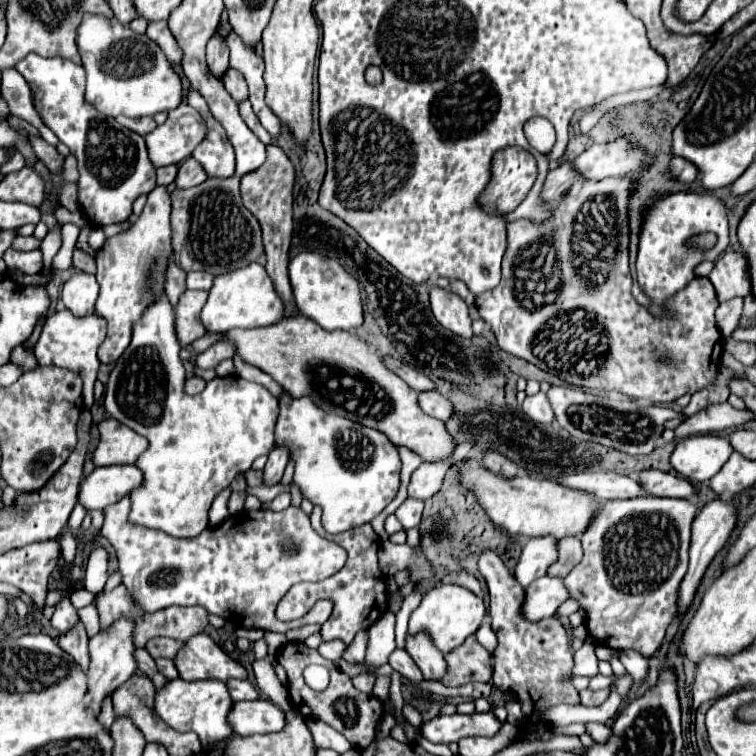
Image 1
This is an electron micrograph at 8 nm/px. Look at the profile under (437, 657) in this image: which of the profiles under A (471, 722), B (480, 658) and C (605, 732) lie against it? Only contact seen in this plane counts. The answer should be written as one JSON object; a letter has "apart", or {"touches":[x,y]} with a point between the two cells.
{"A":"apart","B":{"touches":[446,667]},"C":"apart"}

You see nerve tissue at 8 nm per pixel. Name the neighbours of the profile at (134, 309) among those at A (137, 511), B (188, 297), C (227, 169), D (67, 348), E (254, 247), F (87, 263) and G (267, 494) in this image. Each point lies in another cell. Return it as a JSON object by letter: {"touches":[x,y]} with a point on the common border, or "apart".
{"A":{"touches":[133,326]},"B":"apart","C":"apart","D":{"touches":[105,336]},"E":{"touches":[170,225]},"F":{"touches":[94,265]},"G":"apart"}

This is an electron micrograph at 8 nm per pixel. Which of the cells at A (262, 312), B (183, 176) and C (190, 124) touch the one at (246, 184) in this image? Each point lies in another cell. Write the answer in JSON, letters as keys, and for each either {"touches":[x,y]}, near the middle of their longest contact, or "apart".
{"A":{"touches":[276,289]},"B":"apart","C":"apart"}

